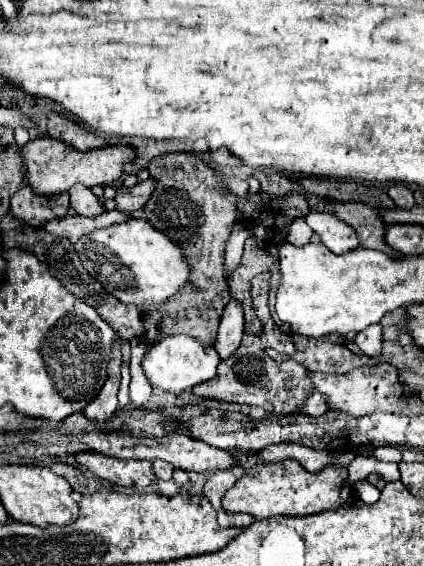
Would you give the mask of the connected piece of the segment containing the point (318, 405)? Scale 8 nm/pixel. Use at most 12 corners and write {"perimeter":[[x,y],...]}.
{"perimeter":[[318,391],[308,397],[300,413],[320,417],[328,411],[326,397]]}

